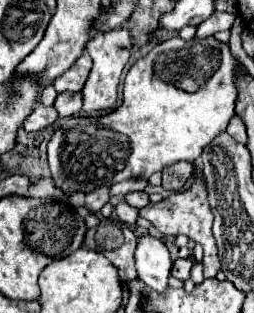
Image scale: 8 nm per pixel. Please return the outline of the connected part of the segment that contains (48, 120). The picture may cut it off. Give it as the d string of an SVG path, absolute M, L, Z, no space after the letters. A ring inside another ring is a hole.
M36 103L34 111L24 121L24 129L26 131L42 131L44 127L50 127L56 121L56 117L58 117L58 113L54 111L54 107L44 107L42 103Z

